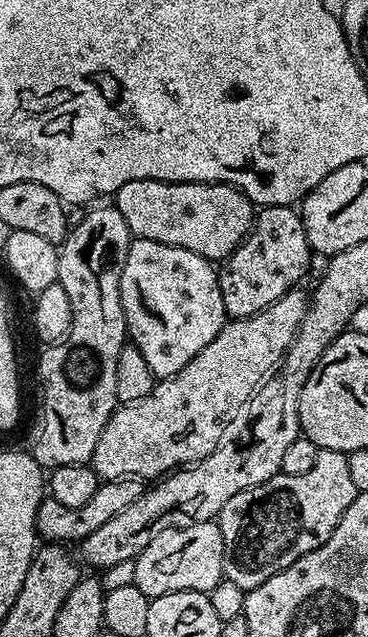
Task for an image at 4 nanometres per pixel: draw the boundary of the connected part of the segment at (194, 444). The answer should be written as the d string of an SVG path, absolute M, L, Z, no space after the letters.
M296 288L285 292L281 300L269 304L261 312L251 318L236 318L228 321L221 332L181 372L171 378L156 381L155 387L141 400L123 404L111 415L101 436L97 440L97 448L93 452L90 465L100 479L137 478L140 480L159 480L164 476L199 462L213 448L217 448L217 440L228 433L229 427L243 412L251 395L263 385L265 379L283 361L284 354L291 346L299 331L301 320L307 311L309 301L306 293Z

